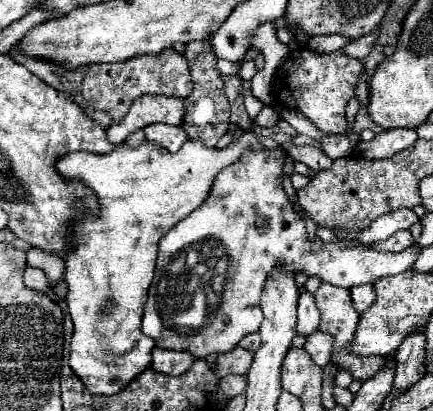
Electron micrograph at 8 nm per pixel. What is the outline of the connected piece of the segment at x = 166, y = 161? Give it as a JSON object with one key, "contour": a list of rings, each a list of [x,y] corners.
{"contour":[[[247,131],[239,141],[227,149],[209,149],[199,141],[185,141],[177,153],[167,153],[155,143],[145,141],[141,147],[131,149],[127,143],[107,155],[93,153],[69,153],[57,163],[57,171],[67,179],[79,179],[97,193],[101,213],[99,217],[85,215],[73,229],[73,247],[65,259],[65,283],[69,285],[67,307],[75,325],[71,339],[69,365],[73,373],[83,381],[91,395],[113,395],[123,391],[135,377],[139,377],[151,365],[153,339],[141,331],[143,305],[147,301],[147,289],[153,279],[157,243],[177,221],[197,209],[209,195],[211,185],[219,171],[235,163],[245,149],[263,149],[255,139],[255,133]]]}

